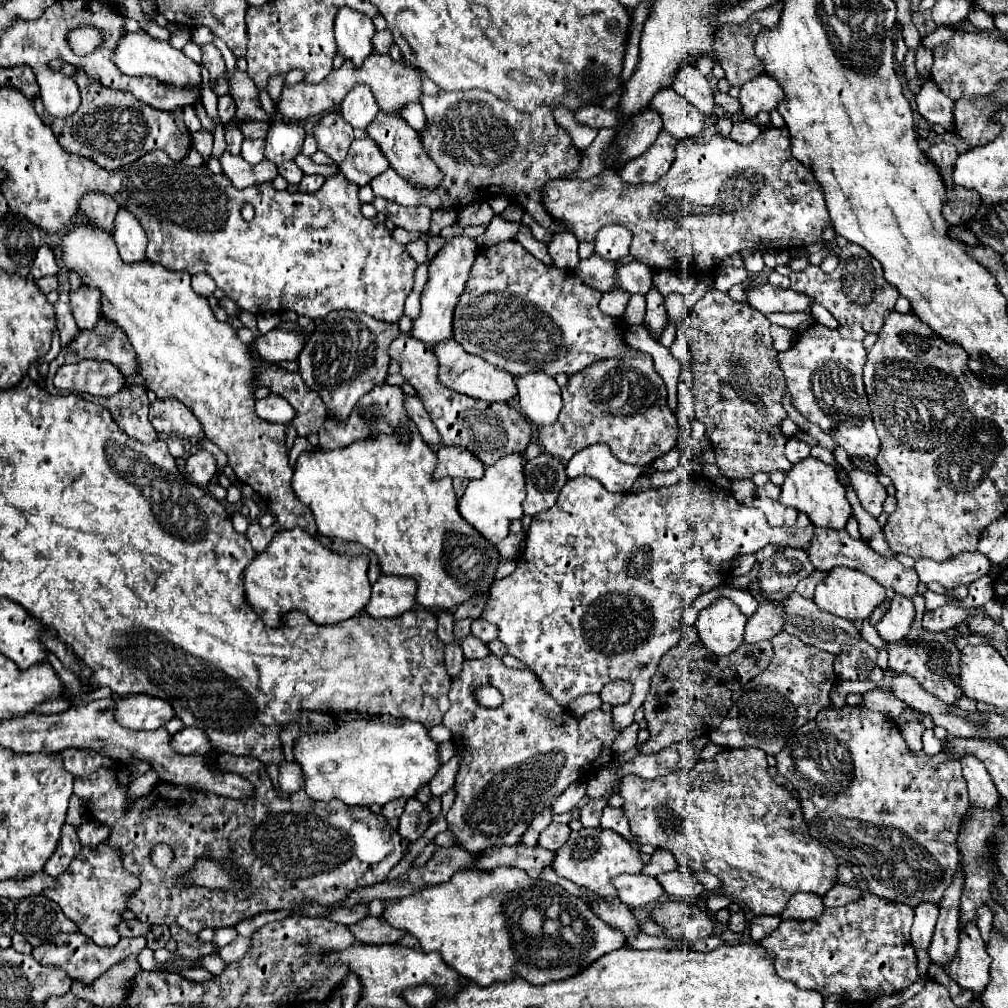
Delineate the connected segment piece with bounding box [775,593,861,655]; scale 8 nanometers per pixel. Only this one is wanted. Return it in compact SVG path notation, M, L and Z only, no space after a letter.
M793 593L793 595L789 595L789 599L785 599L785 603L775 603L775 605L783 607L785 613L789 615L783 631L787 631L791 635L799 635L799 639L803 639L805 643L811 643L813 647L819 647L823 651L837 655L843 645L851 645L851 643L857 643L861 639L861 633L859 633L855 623L841 619L841 617L835 617L827 611L821 611L819 607L815 607L813 599L803 599L801 595Z

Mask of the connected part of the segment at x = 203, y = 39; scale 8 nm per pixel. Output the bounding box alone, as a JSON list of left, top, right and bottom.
[191,27,213,45]

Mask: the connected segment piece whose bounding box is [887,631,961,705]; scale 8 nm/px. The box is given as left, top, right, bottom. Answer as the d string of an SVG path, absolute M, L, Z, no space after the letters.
M925 631L925 643L915 645L915 647L907 647L903 641L889 643L887 651L889 651L889 669L891 671L913 675L925 691L929 691L931 695L941 699L945 705L953 705L961 697L961 691L957 691L957 687L955 687L961 651L953 641L949 641L949 637L943 631L935 633L935 635Z

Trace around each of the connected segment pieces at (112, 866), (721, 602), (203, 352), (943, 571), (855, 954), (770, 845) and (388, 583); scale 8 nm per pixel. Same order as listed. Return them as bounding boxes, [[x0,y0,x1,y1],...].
[[43,841,139,947],[695,597,747,655],[61,223,327,535],[915,551,991,589],[761,891,919,1003],[619,747,837,915],[365,575,417,619]]

